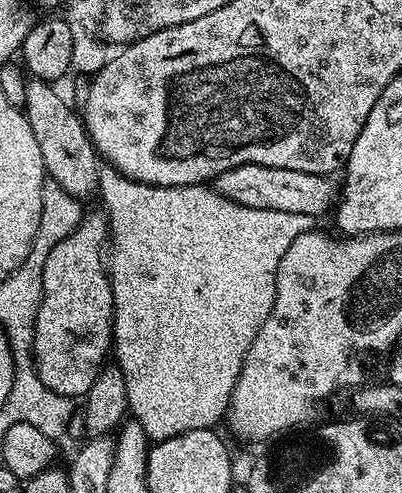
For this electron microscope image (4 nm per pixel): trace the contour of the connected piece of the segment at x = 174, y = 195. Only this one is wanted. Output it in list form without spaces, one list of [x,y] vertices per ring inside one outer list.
[[[101,167],[98,174],[98,200],[101,200],[103,211],[108,218],[110,229],[110,248],[112,256],[107,257],[106,271],[112,281],[112,347],[114,364],[122,370],[122,378],[126,378],[126,398],[128,411],[135,423],[146,430],[149,441],[159,442],[166,438],[174,438],[178,434],[186,434],[190,430],[203,428],[215,429],[216,423],[225,419],[228,403],[232,397],[234,386],[238,382],[238,374],[244,365],[246,354],[258,334],[262,330],[262,322],[270,314],[276,297],[276,275],[282,256],[290,250],[290,244],[302,234],[313,231],[318,220],[306,214],[286,214],[286,210],[253,210],[250,206],[238,206],[238,202],[230,202],[230,198],[219,196],[211,187],[204,184],[190,186],[154,186],[131,180],[117,168]]]

